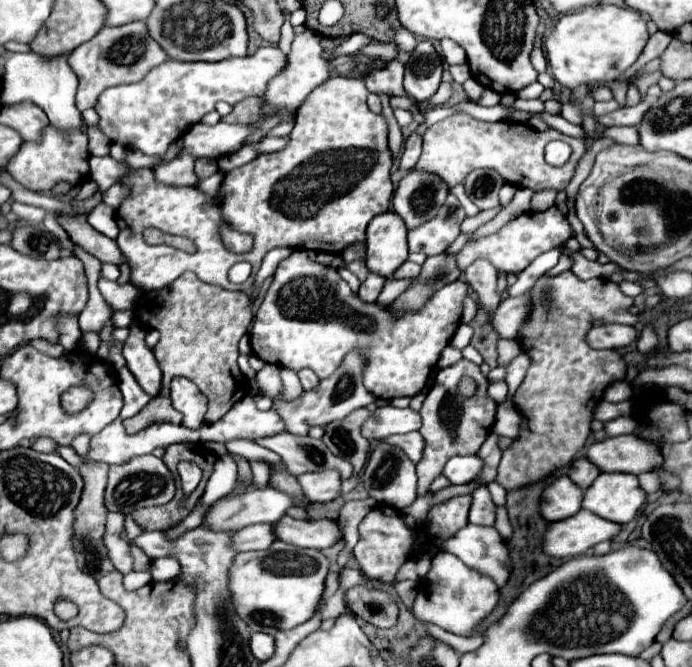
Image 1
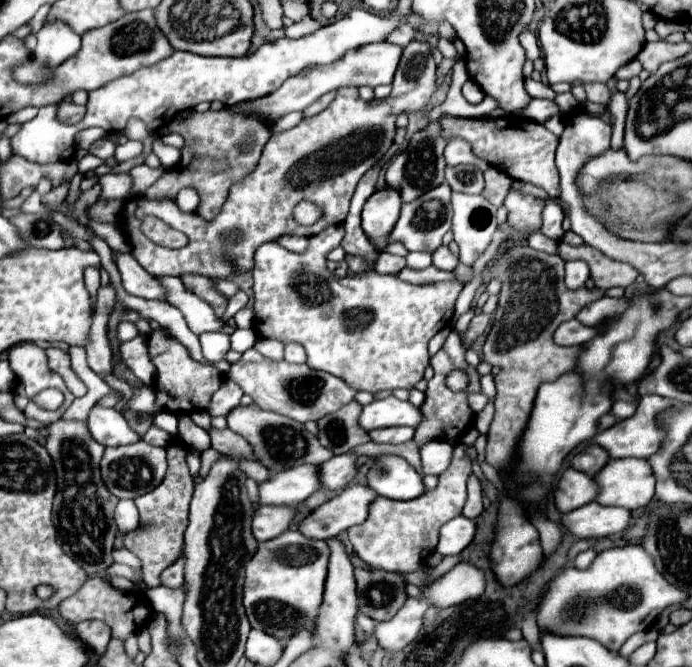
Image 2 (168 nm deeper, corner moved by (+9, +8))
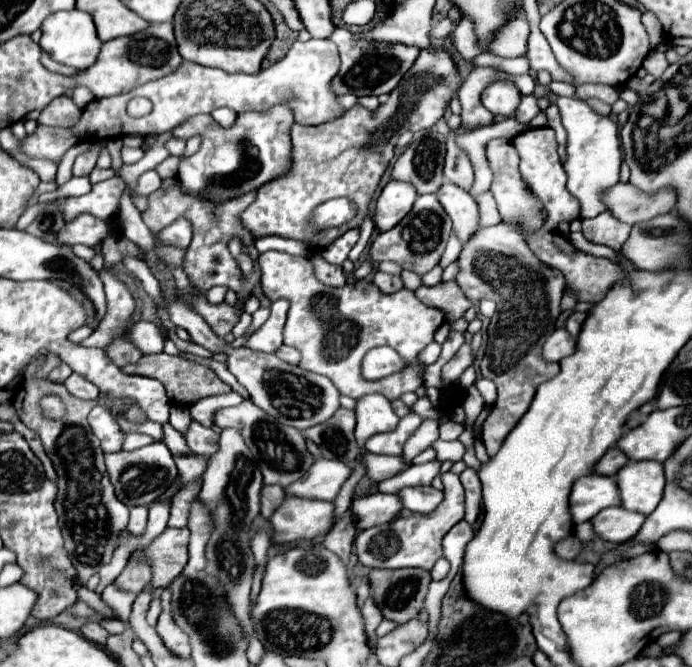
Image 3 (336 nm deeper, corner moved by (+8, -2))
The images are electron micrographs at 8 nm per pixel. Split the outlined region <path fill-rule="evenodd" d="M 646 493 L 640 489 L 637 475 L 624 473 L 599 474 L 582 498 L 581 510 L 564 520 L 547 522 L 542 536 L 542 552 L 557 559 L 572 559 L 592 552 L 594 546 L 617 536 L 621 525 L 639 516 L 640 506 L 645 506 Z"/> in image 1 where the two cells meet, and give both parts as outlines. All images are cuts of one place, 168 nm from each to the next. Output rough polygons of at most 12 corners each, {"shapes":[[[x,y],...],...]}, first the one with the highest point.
{"shapes":[[[599,474],[581,509],[623,525],[646,493],[637,475]],[[581,509],[547,522],[542,552],[563,560],[615,538],[620,524]]]}

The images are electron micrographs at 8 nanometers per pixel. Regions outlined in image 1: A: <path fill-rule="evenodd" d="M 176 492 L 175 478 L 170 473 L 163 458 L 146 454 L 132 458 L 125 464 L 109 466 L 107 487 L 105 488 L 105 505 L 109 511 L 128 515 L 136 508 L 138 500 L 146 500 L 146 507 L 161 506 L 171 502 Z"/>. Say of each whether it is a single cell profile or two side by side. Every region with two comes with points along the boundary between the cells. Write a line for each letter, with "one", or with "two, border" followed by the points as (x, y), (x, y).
A: one

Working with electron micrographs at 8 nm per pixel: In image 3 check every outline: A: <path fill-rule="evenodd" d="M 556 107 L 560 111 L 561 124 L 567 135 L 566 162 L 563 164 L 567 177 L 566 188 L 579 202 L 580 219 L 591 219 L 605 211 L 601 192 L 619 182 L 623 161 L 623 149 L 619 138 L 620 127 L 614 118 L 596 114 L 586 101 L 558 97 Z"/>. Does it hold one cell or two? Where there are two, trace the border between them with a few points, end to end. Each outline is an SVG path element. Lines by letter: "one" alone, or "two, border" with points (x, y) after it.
A: one

